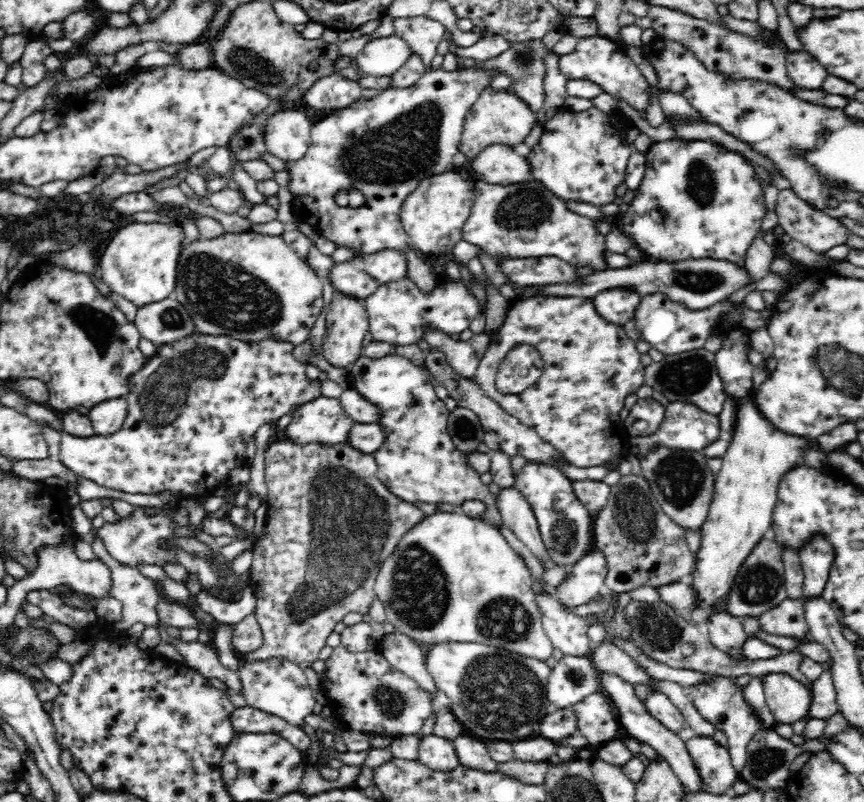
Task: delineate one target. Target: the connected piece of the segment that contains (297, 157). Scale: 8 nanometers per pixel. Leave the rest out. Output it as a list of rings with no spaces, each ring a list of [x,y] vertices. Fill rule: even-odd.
[[[299,110],[276,112],[264,125],[268,153],[288,163],[303,160],[311,146],[312,126],[308,116]]]

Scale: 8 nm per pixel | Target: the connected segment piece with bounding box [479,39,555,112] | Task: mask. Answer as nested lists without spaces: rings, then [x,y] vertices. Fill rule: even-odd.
[[[528,39],[510,43],[508,50],[494,58],[481,61],[479,65],[512,79],[512,91],[518,97],[521,97],[533,109],[533,112],[538,112],[545,102],[544,81],[546,80],[545,75],[548,72],[548,68],[546,68],[546,60],[544,58],[548,54],[555,54],[555,52],[553,48],[549,48],[544,43],[543,39]]]

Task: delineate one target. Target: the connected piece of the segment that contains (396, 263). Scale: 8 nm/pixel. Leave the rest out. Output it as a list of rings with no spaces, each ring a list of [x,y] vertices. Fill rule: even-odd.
[[[395,250],[364,254],[361,265],[363,266],[362,269],[378,280],[380,284],[402,280],[407,271],[405,254]]]

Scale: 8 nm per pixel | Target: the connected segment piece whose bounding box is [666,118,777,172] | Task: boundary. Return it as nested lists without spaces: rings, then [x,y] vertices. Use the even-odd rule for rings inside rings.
[[[667,119],[666,121],[671,122],[675,125],[678,133],[681,135],[680,139],[684,139],[687,141],[710,141],[714,144],[721,145],[725,147],[729,151],[734,151],[735,153],[740,152],[745,159],[752,160],[759,165],[766,167],[769,170],[777,172],[774,165],[766,159],[766,157],[762,157],[762,155],[758,155],[756,151],[752,151],[748,145],[742,143],[742,141],[737,140],[735,136],[728,134],[728,132],[724,131],[720,126],[714,124],[686,124],[682,122],[678,122],[674,119]]]

